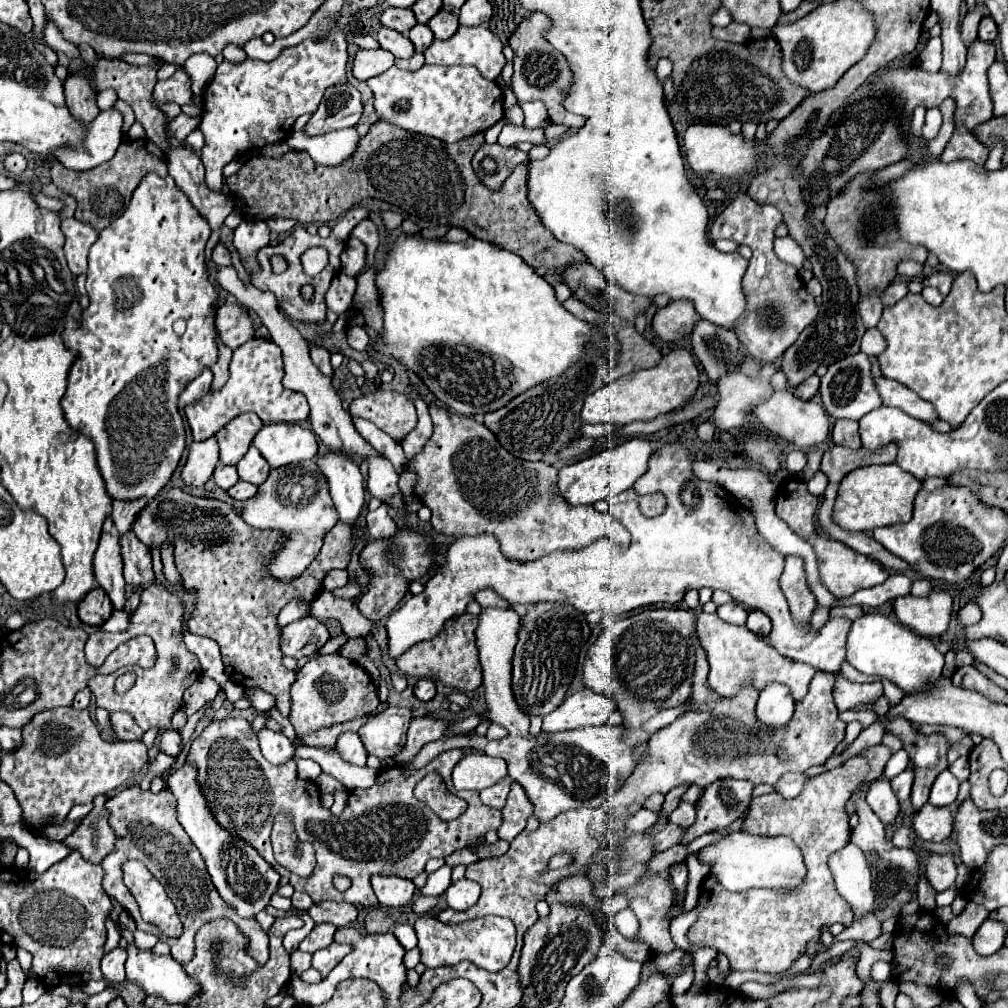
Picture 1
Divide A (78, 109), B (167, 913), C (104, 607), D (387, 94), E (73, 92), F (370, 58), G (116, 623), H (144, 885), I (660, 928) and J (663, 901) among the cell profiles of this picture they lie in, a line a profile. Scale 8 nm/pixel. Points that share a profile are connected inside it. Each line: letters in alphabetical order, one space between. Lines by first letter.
A E
B H
C
D
F
G
I J

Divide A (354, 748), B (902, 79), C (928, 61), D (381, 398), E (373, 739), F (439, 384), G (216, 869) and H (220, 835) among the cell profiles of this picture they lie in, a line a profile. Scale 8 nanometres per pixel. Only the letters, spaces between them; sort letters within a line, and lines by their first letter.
A
B
C
D
E
F
G H

